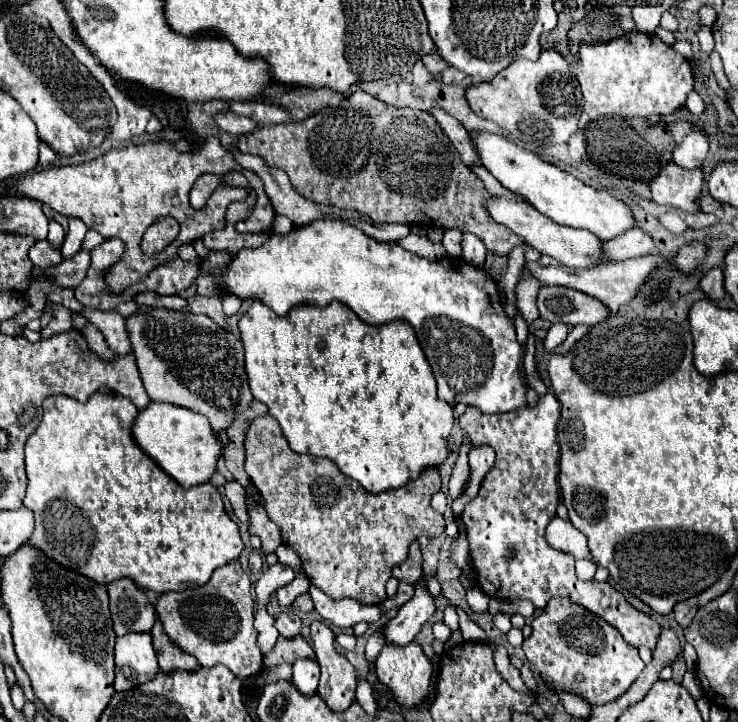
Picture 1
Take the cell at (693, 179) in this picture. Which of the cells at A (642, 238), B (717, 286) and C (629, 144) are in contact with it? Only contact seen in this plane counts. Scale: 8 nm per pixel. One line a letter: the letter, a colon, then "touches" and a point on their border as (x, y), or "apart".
A: apart
B: apart
C: touches (656, 176)

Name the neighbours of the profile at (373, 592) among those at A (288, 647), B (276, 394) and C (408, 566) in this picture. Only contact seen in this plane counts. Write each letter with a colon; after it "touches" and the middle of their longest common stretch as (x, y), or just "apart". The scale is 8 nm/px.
A: apart
B: touches (339, 467)
C: touches (405, 559)

